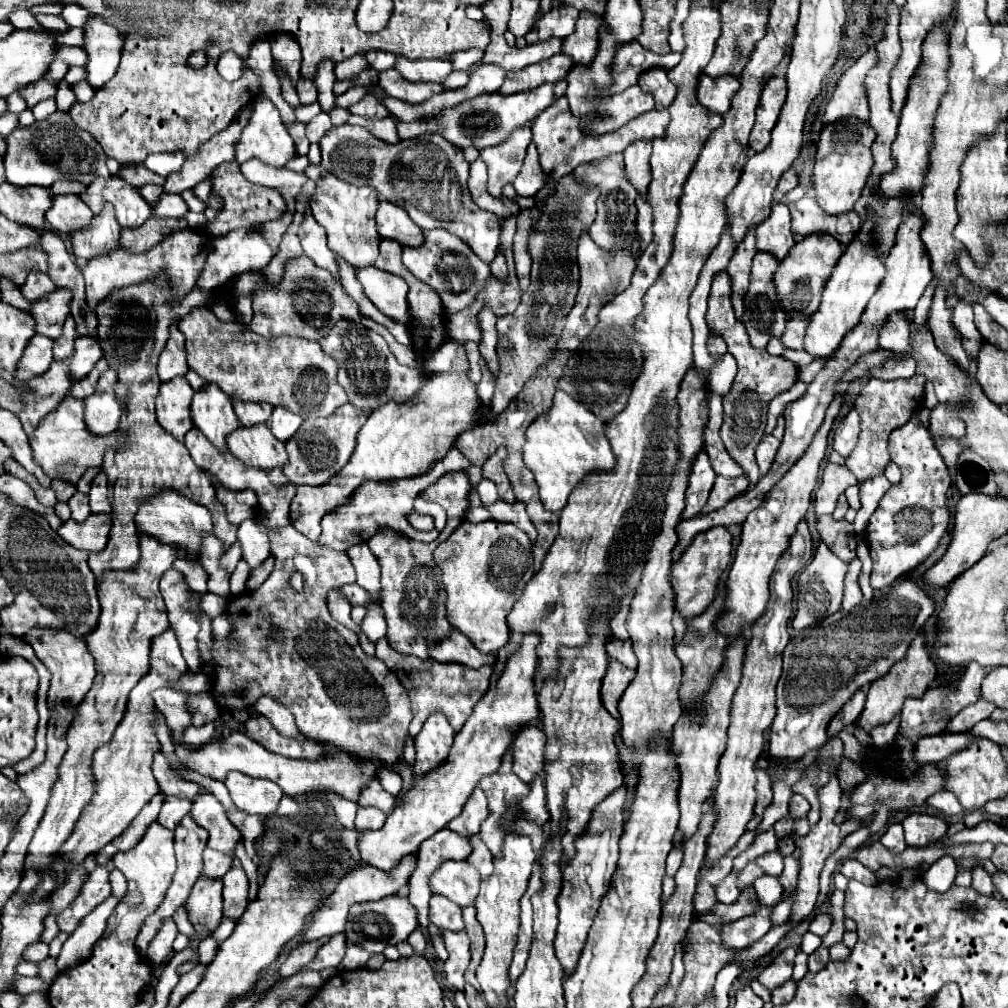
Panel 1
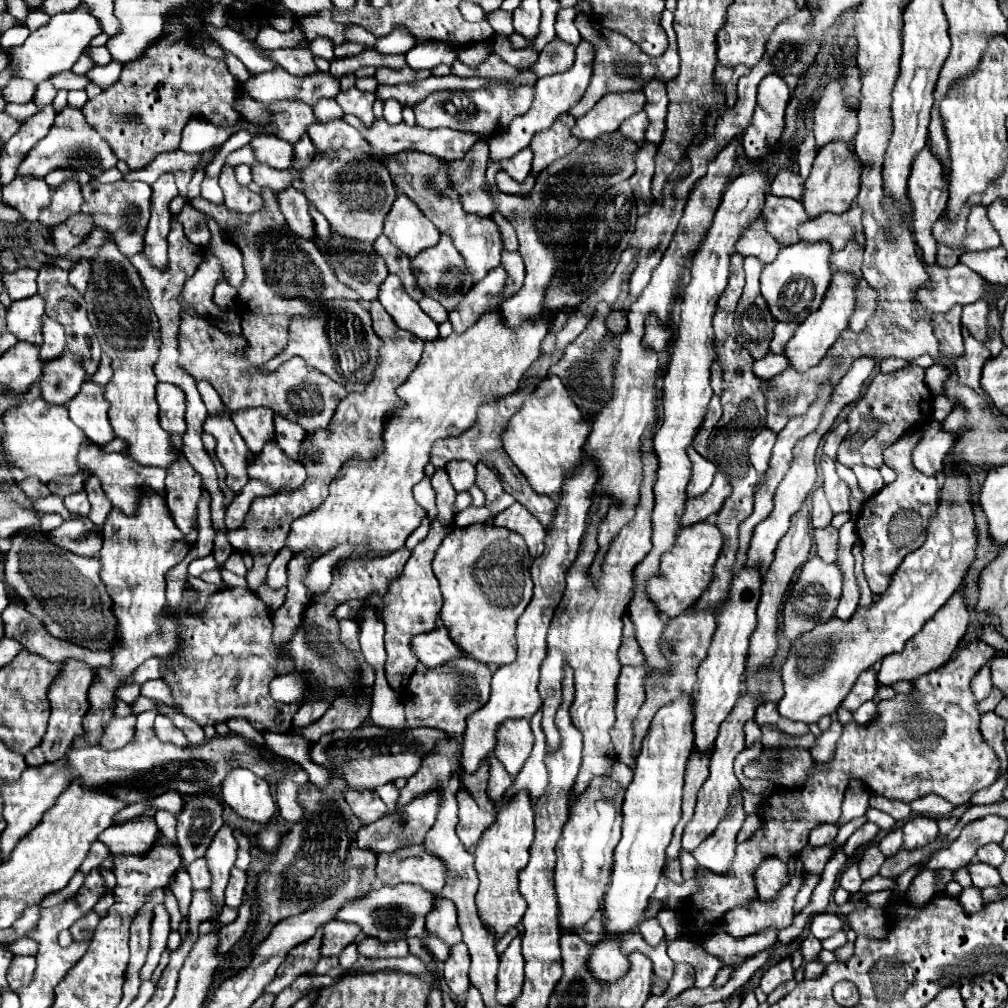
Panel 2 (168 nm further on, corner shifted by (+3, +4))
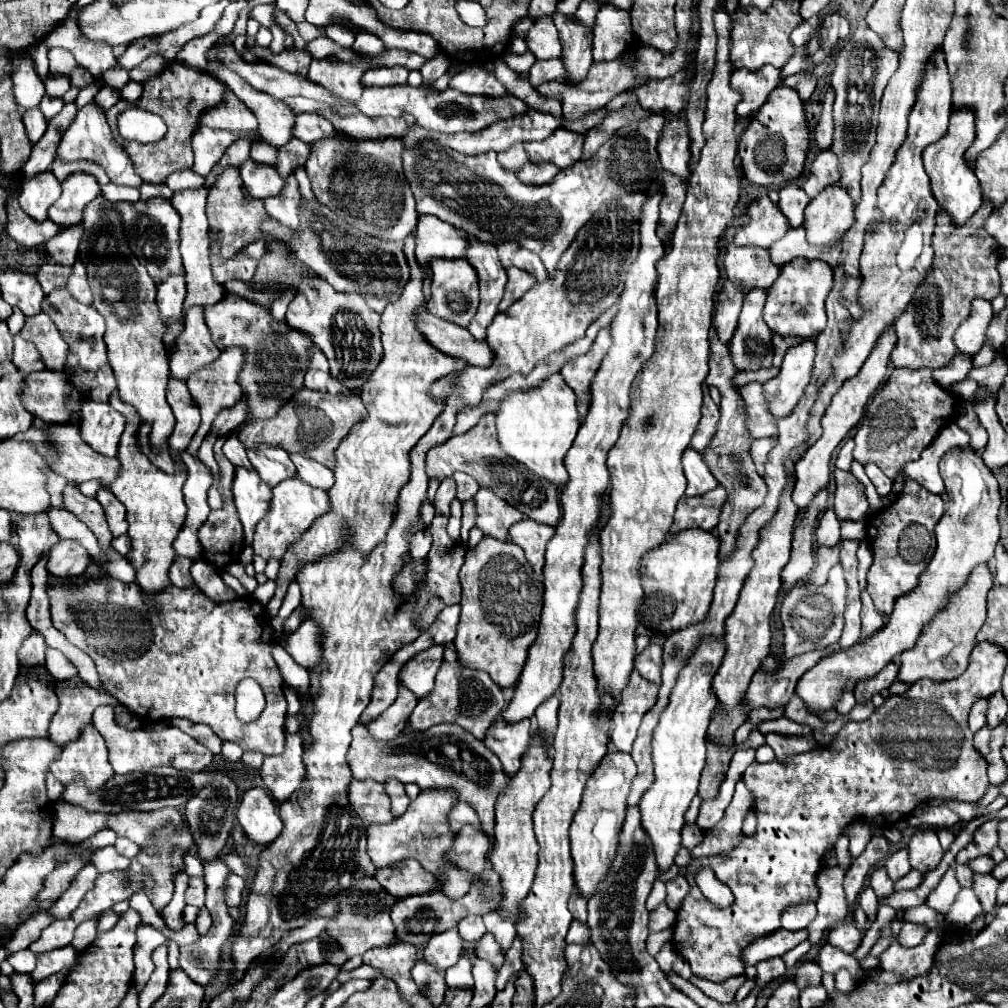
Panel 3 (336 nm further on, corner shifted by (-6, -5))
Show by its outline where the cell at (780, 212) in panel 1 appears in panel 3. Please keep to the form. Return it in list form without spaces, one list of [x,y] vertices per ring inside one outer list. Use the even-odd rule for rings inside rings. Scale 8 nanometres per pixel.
[[[727,247],[725,255],[725,275],[727,279],[739,279],[747,289],[771,287],[779,275],[779,267],[771,261],[767,249],[761,247]]]

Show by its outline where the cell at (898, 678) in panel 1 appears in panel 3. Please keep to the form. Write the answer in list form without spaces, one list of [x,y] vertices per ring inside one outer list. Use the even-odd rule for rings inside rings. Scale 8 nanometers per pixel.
[[[977,567],[973,575],[969,577],[969,583],[953,595],[949,601],[949,607],[925,627],[921,633],[921,639],[917,641],[917,647],[913,651],[905,651],[899,657],[899,675],[897,679],[903,683],[915,683],[919,679],[933,679],[933,681],[951,681],[957,679],[969,663],[969,655],[975,647],[975,635],[981,629],[987,613],[987,593],[993,587],[993,575],[989,567]]]

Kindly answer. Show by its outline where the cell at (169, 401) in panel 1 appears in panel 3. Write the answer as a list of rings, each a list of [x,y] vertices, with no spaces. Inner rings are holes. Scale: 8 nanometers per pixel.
[[[169,379],[169,387],[167,387],[167,403],[173,409],[173,415],[177,419],[175,429],[169,437],[169,447],[173,449],[185,449],[193,437],[193,433],[199,427],[199,407],[195,407],[193,397],[185,383],[177,381],[177,379]]]

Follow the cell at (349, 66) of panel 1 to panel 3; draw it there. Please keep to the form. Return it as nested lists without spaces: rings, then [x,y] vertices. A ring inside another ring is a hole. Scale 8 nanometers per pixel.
[[[359,33],[355,37],[353,51],[363,53],[363,55],[381,55],[385,51],[385,47],[383,47],[383,43],[381,43],[379,37],[375,37],[371,33]]]

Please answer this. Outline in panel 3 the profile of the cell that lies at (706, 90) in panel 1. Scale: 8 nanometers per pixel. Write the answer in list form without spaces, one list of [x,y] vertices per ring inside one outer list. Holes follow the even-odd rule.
[[[765,65],[759,71],[749,69],[737,69],[731,75],[731,83],[735,91],[741,93],[741,103],[737,105],[737,113],[741,117],[747,117],[751,113],[757,113],[757,109],[765,103],[771,89],[775,89],[781,81],[779,69]]]

